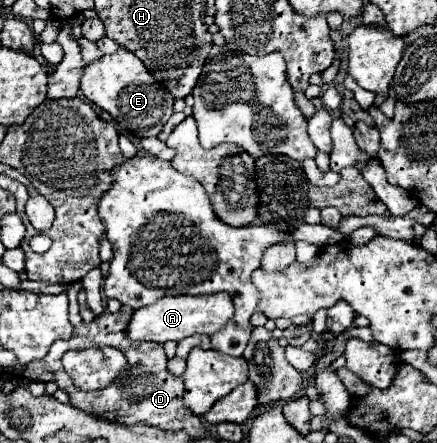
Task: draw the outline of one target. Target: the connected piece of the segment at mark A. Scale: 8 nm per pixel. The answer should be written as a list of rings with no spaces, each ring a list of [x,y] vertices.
[[[218,292],[218,294],[208,294],[208,296],[166,296],[160,298],[158,302],[134,310],[128,328],[126,328],[126,338],[130,340],[152,340],[158,344],[164,344],[168,340],[180,342],[192,334],[208,334],[212,336],[224,324],[234,316],[232,300],[228,294]]]

